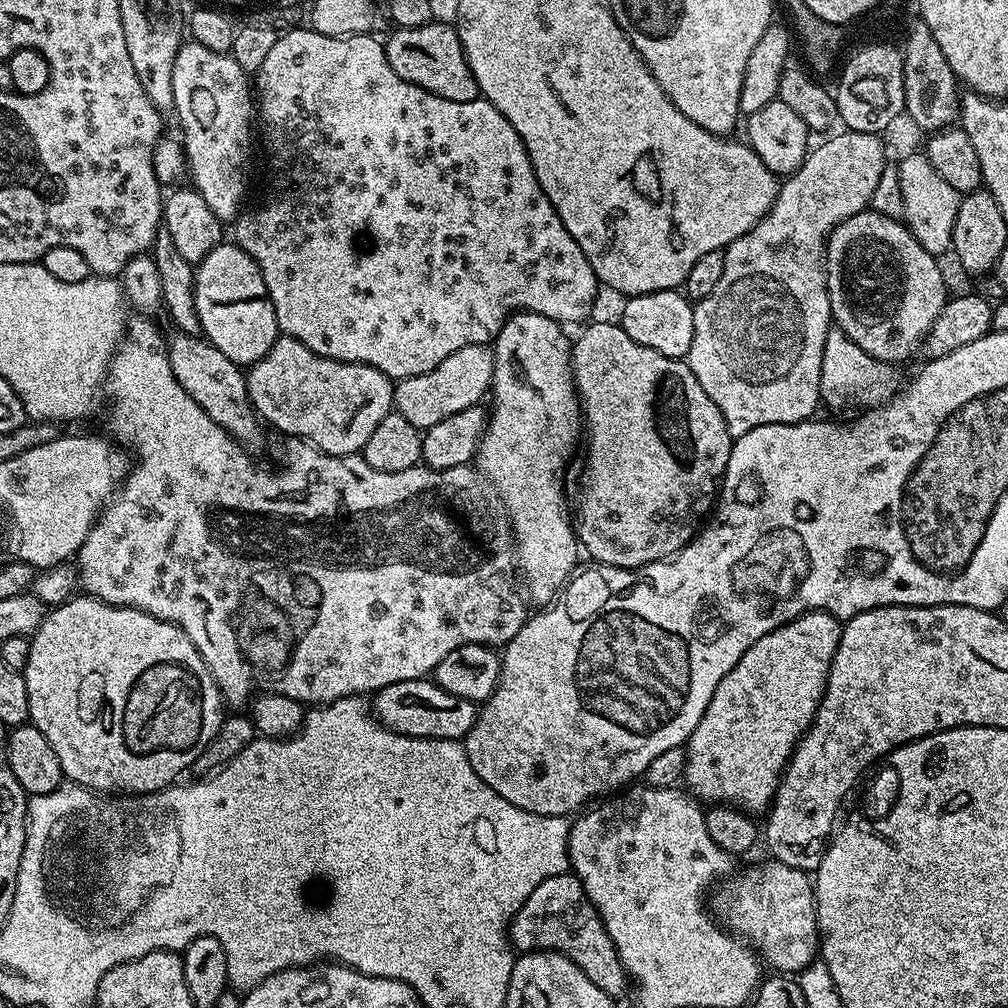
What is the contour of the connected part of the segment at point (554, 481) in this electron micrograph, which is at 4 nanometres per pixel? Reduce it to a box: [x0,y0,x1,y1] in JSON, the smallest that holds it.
[474,312,582,606]

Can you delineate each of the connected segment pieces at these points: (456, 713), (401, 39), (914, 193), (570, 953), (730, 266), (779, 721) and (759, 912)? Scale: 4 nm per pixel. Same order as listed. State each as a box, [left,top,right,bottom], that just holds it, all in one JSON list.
[[374,678,478,741],[384,22,480,102],[896,151,961,254],[510,874,630,998],[686,130,886,438],[682,611,841,814],[710,858,820,974]]

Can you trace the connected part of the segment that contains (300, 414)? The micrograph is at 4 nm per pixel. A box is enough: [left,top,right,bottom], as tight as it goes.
[246,334,394,456]

